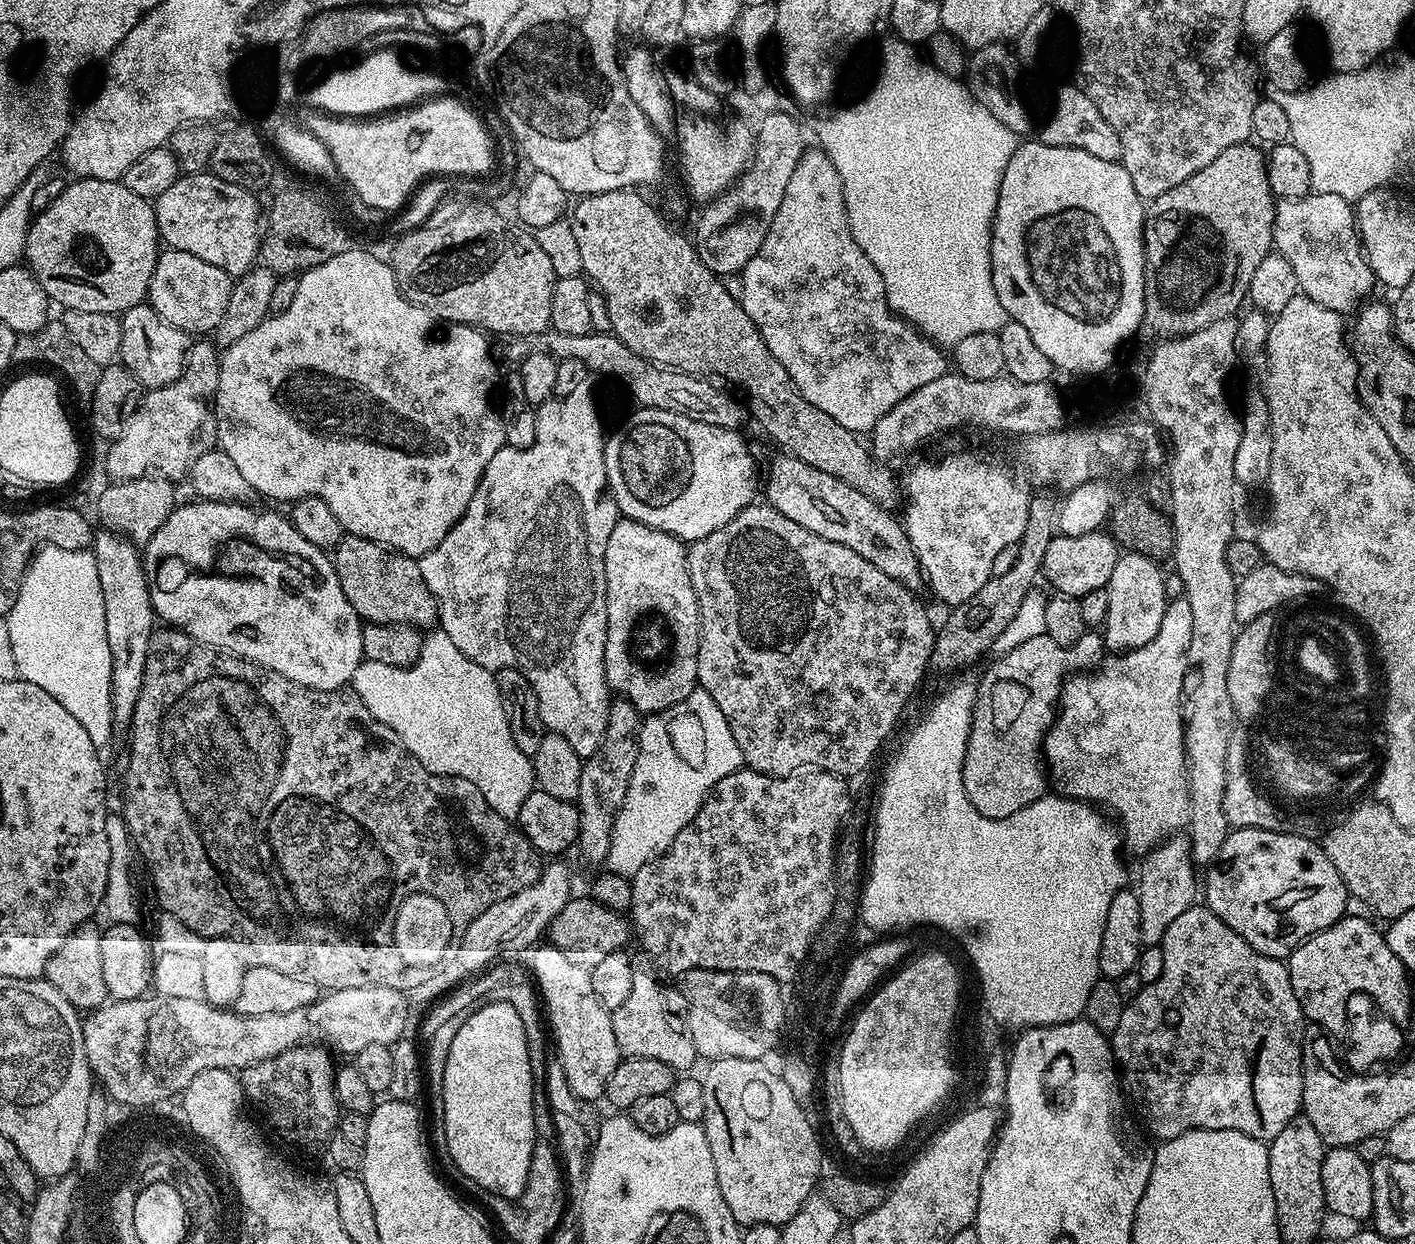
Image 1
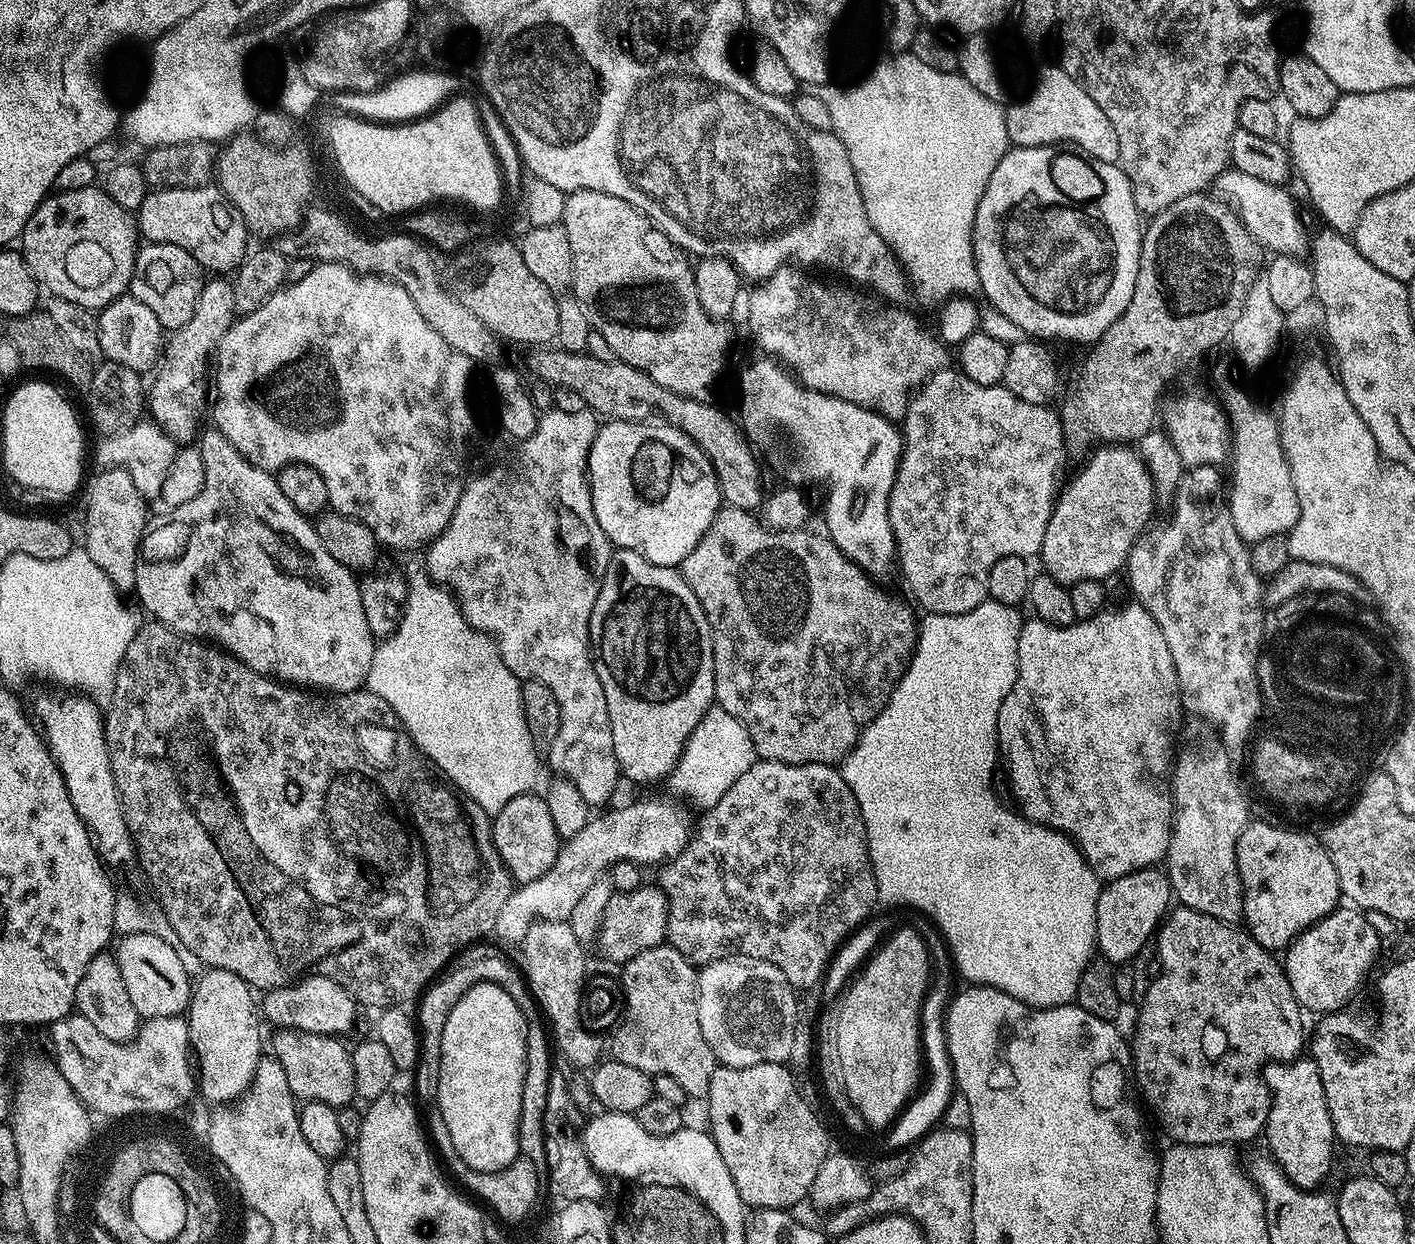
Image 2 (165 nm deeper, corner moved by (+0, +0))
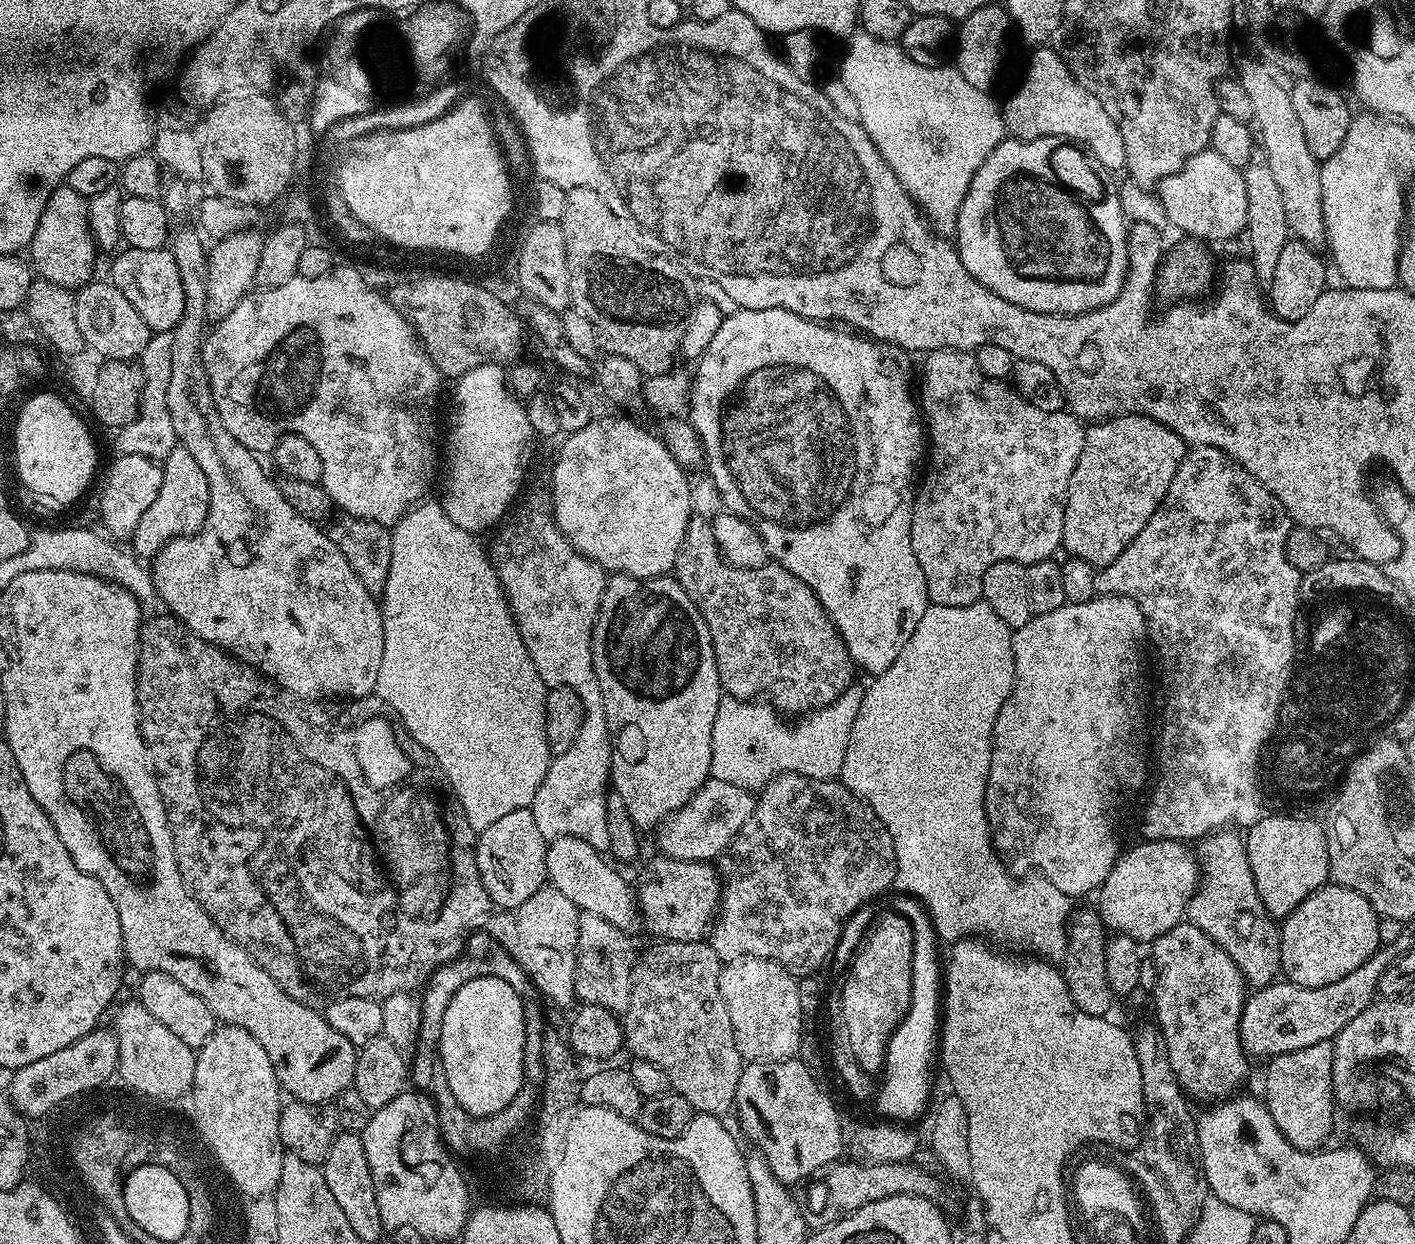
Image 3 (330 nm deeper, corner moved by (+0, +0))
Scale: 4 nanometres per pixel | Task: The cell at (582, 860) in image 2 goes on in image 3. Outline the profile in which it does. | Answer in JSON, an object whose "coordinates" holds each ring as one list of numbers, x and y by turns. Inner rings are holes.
{"coordinates":[[709,778,681,808,659,825,655,833,659,851,675,860,715,861,727,852,732,839,742,826,746,826,746,818,752,816,755,805,756,796,749,789]]}

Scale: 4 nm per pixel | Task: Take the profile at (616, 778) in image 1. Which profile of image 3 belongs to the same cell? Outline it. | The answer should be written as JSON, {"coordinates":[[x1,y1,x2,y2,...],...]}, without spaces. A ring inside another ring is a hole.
{"coordinates":[[581,912,580,921,578,922,578,946,576,947,576,977,574,978,574,986,576,987,574,996,577,1001,581,1000,581,1005,591,1007,602,1007,606,1011,613,1014,620,1014,627,1009,628,1003,630,1002,630,982,632,981,632,966,636,962,637,953,632,952,632,944,628,941,629,933,623,928,614,926,610,922,606,922,606,918,598,918,598,914,592,914,590,912]]}

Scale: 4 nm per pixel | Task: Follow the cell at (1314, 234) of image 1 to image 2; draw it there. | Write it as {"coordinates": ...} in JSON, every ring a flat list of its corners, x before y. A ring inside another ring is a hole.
{"coordinates":[[1225,170,1216,177,1215,187,1217,193,1224,192,1220,194,1225,201,1234,205,1234,211,1244,224,1244,229,1261,249,1269,248,1269,253,1272,254,1299,257,1303,257,1309,251,1310,232,1304,229,1304,224,1300,221,1300,212,1296,209,1291,194,1276,188,1280,186,1262,178,1253,178,1251,174]]}

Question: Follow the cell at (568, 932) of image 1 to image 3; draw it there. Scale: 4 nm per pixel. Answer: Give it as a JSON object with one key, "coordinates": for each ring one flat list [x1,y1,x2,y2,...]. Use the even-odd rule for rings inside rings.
{"coordinates":[[663,854,657,857,641,870,640,881,634,884,645,930,660,942,704,940,720,907,722,877,719,871,707,860,675,860]]}

